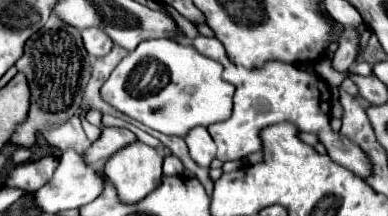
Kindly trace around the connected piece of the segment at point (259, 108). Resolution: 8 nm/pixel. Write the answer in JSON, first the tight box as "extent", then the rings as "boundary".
{"extent":[194,35,372,179],"boundary":[[[198,35],[194,39],[194,47],[202,55],[212,57],[218,63],[222,63],[222,67],[224,67],[222,79],[236,87],[232,117],[208,127],[208,133],[212,135],[212,139],[218,145],[218,159],[222,163],[234,161],[234,159],[246,159],[250,153],[260,151],[260,137],[258,137],[260,127],[288,119],[288,121],[296,123],[300,131],[318,133],[320,141],[326,145],[328,155],[334,161],[338,161],[340,165],[348,167],[354,175],[358,175],[360,179],[366,179],[368,175],[372,175],[372,161],[366,155],[366,151],[362,151],[360,145],[356,145],[352,139],[332,133],[330,123],[328,123],[330,121],[330,87],[320,75],[308,73],[308,71],[304,71],[296,65],[288,65],[288,63],[264,63],[264,67],[260,67],[256,71],[236,67],[228,59],[224,45],[214,37]]]}

